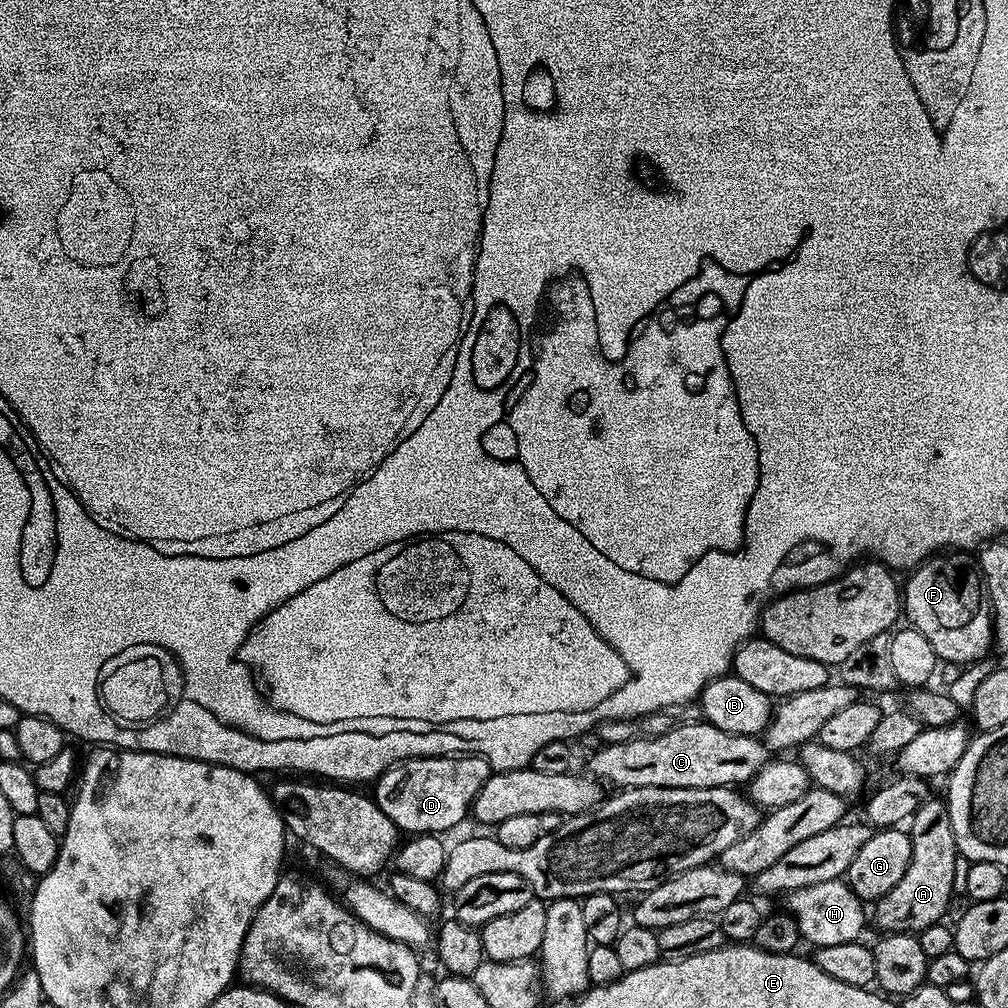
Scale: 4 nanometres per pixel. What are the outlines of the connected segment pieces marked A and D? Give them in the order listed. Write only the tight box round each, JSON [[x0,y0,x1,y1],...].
[[875,798,957,934],[374,756,488,834]]

